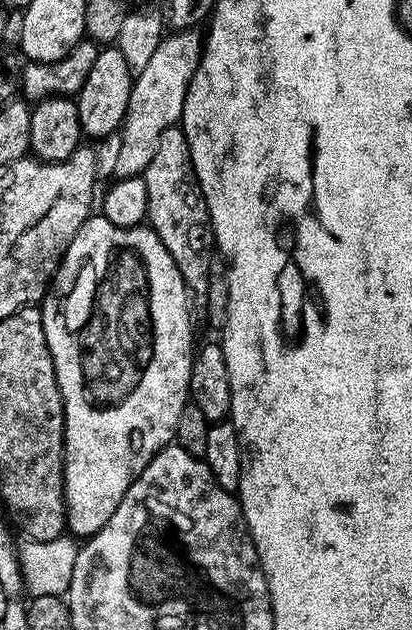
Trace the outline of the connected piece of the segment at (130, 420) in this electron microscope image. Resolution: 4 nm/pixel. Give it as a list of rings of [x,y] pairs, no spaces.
[[[95,213],[85,220],[81,229],[77,229],[77,237],[73,237],[73,241],[67,246],[50,288],[41,300],[41,310],[45,341],[49,341],[49,353],[53,357],[57,385],[61,389],[63,402],[63,492],[67,506],[67,531],[75,537],[90,537],[98,533],[101,525],[109,521],[109,517],[113,517],[117,505],[121,505],[121,497],[125,497],[129,485],[133,485],[133,481],[147,468],[149,461],[153,461],[156,453],[175,438],[177,417],[181,417],[181,409],[189,401],[191,390],[193,299],[181,277],[181,269],[177,269],[177,261],[173,261],[169,249],[165,249],[161,237],[150,225],[122,227],[113,225],[113,221],[109,221],[101,213]]]

